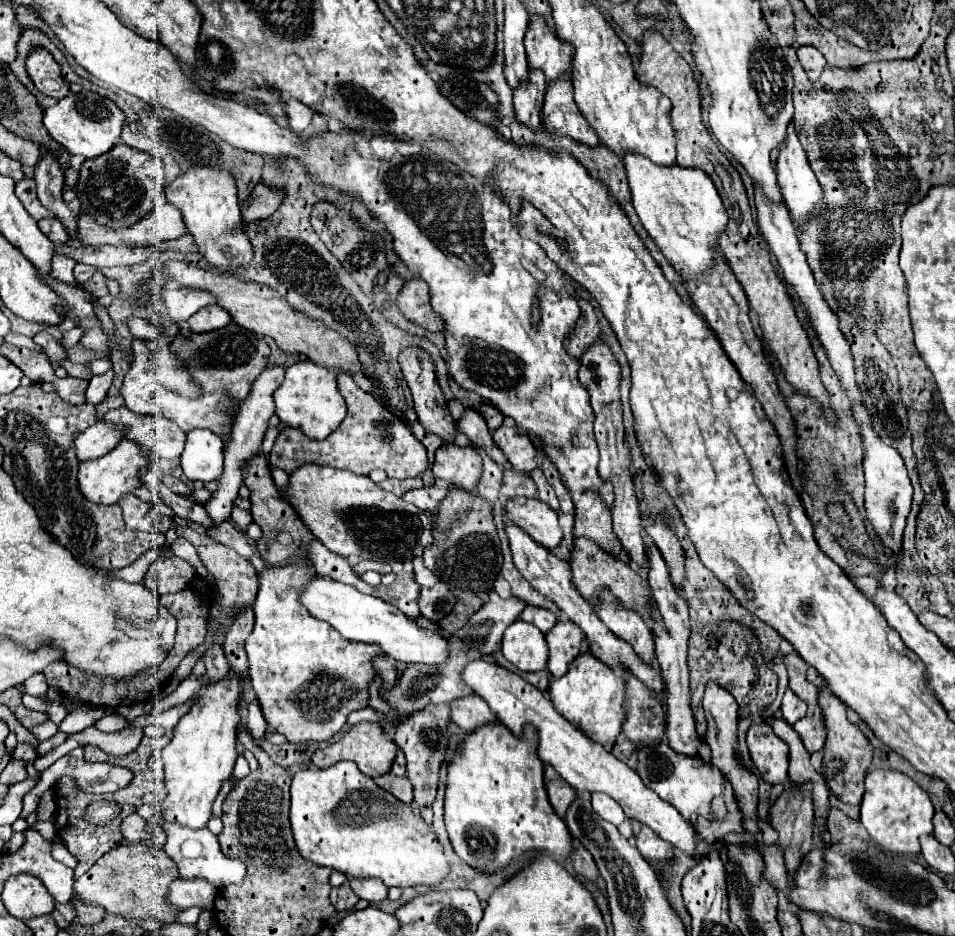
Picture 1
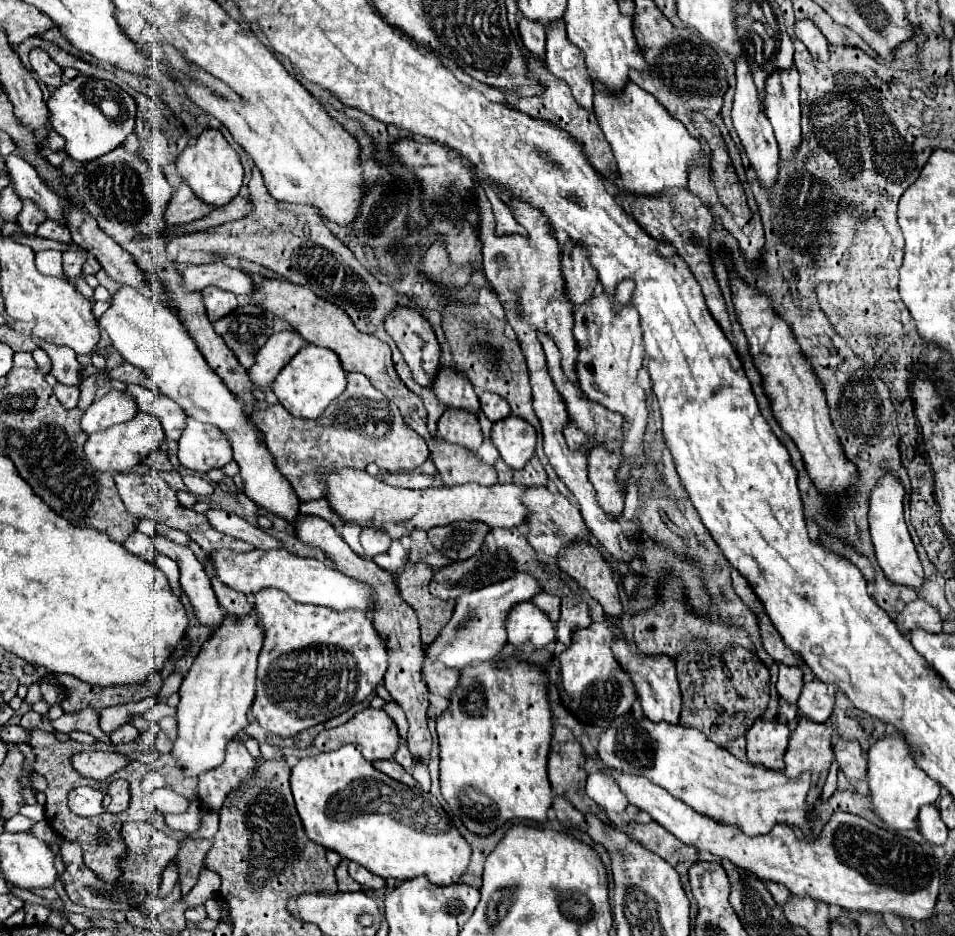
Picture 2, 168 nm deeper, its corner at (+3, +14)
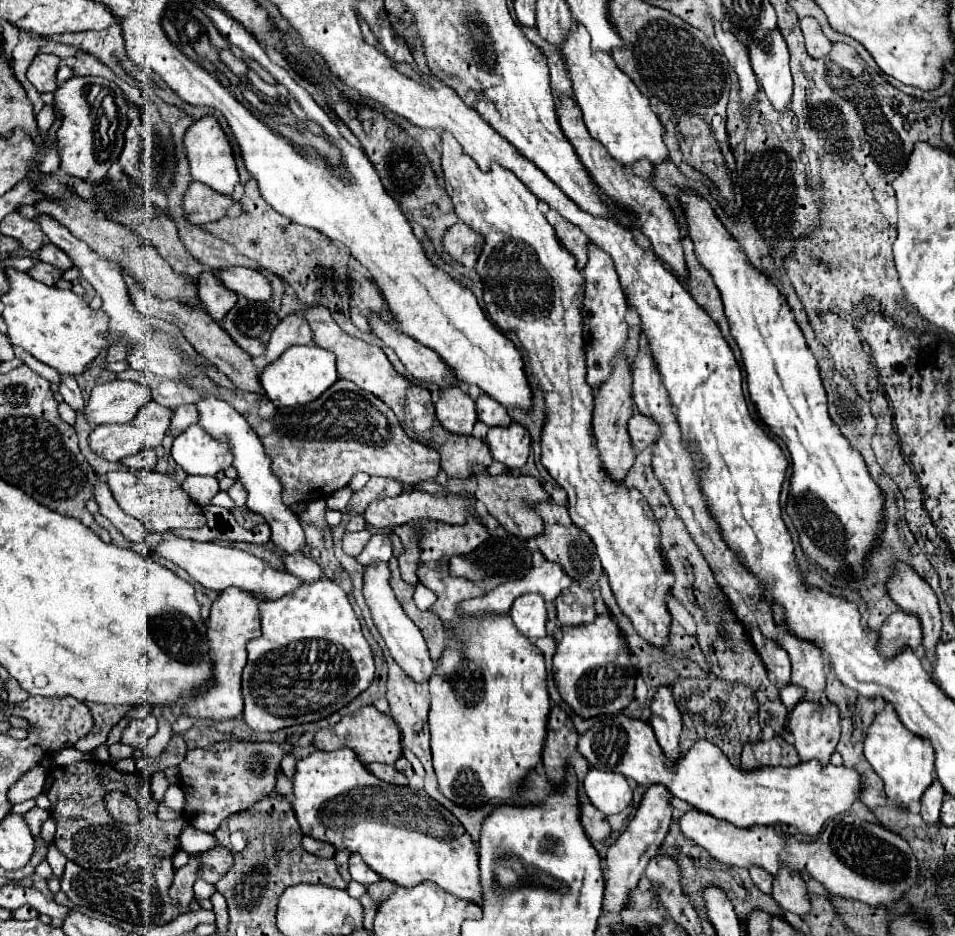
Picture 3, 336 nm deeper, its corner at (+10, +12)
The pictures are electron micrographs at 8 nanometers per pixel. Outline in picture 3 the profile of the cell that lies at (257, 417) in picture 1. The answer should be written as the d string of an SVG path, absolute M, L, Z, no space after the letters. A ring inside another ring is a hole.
M290 314L274 328L264 352L264 364L278 360L294 344L310 344L310 342L312 332L308 322L302 318L302 314Z

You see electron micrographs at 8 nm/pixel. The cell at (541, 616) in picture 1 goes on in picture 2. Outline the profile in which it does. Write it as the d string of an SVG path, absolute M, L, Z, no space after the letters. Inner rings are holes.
M537 594L533 598L533 604L539 606L547 616L549 620L555 624L559 620L559 596L553 596L553 594Z

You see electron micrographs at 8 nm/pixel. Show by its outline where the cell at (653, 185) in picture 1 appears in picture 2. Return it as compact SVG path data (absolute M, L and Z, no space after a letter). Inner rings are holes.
M631 80L627 82L627 86L623 86L623 94L607 94L603 90L603 86L593 86L593 88L595 88L593 114L601 126L607 142L613 148L613 156L617 160L617 170L621 174L621 188L627 190L629 194L637 194L637 196L657 196L667 188L687 186L687 166L701 152L699 142L695 138L691 138L687 128L679 120L669 116L669 112L649 92L645 92Z

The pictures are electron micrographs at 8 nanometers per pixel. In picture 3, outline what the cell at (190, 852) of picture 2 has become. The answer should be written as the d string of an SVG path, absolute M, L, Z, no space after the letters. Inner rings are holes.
M214 846L206 852L200 852L200 872L198 878L216 884L216 880L220 880L224 876L224 872L228 872L228 868L232 866L232 852L228 852L222 846Z

